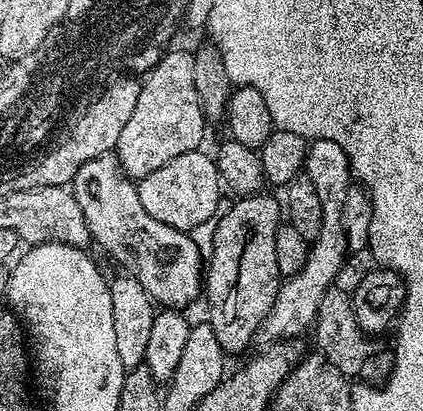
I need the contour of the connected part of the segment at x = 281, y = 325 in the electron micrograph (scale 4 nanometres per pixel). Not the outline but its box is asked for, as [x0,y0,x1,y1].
[260,138,352,344]

